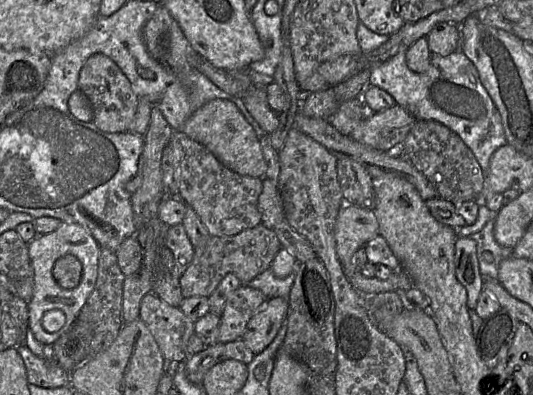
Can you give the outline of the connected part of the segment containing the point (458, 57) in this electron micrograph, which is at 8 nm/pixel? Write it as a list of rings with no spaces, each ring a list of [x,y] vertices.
[[[399,50],[382,64],[373,66],[369,71],[369,83],[392,95],[396,103],[417,120],[434,120],[455,132],[473,152],[485,176],[491,156],[499,147],[507,144],[507,139],[499,111],[481,83],[475,65],[461,50],[456,50],[446,56],[432,54],[429,68],[425,72],[415,73],[407,66],[406,51]]]

